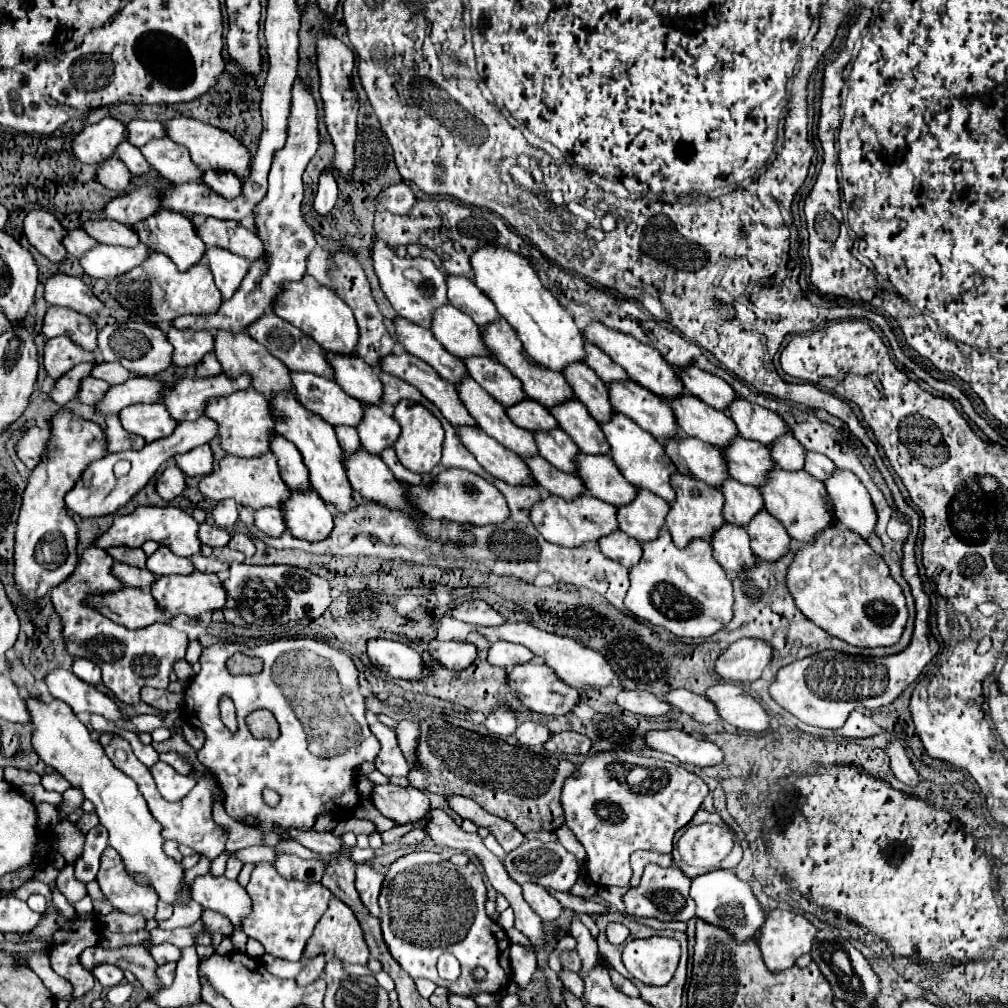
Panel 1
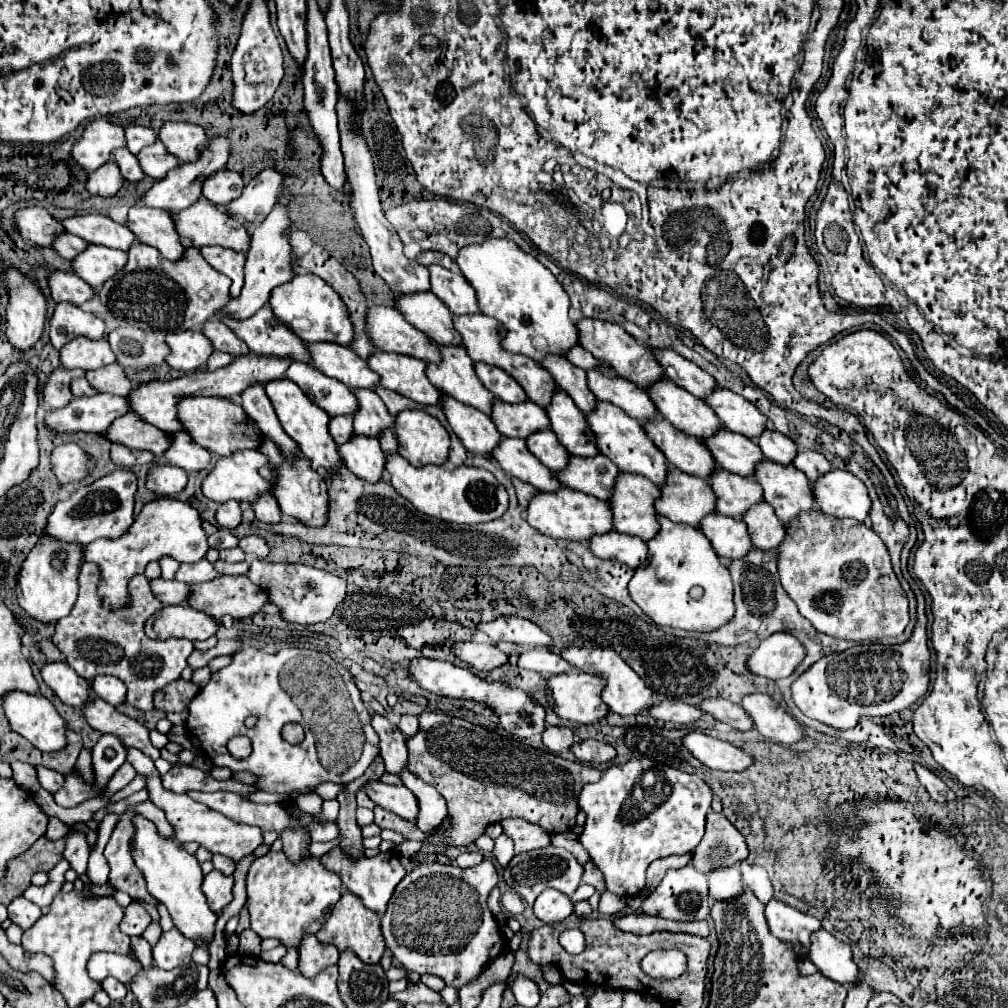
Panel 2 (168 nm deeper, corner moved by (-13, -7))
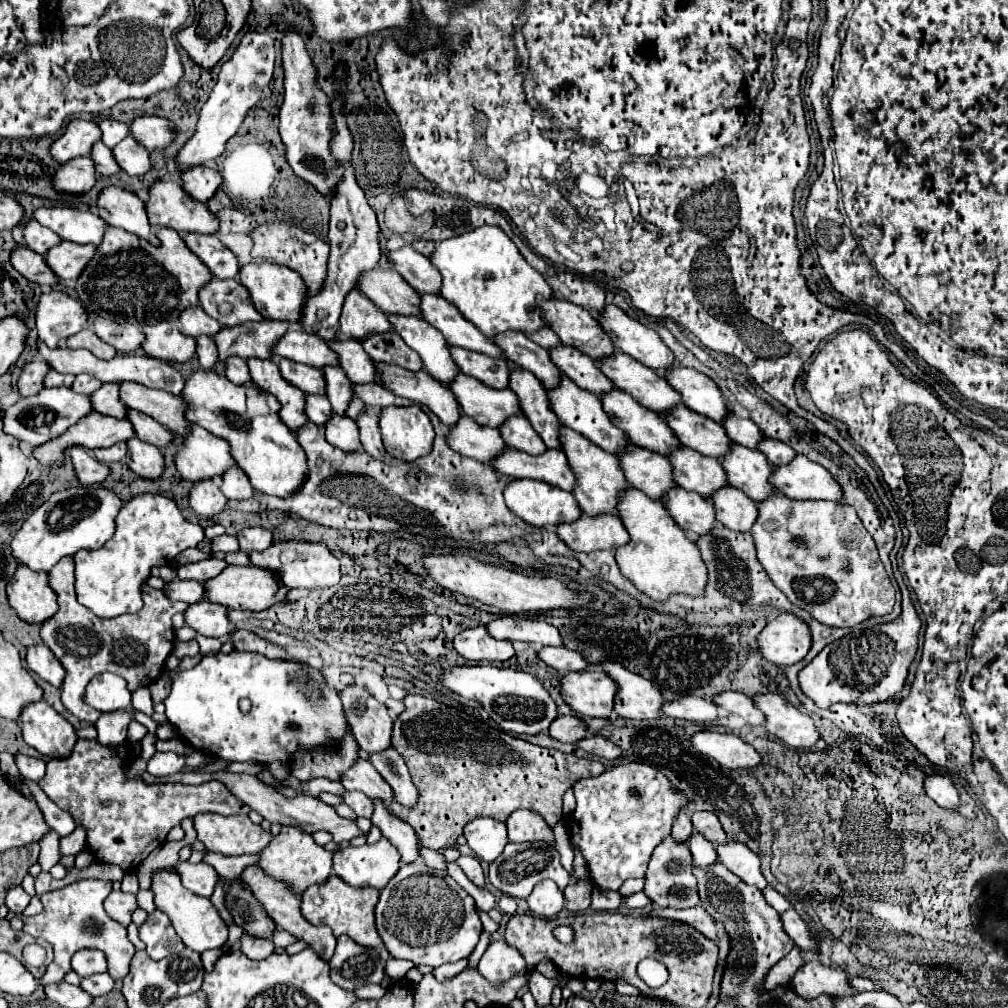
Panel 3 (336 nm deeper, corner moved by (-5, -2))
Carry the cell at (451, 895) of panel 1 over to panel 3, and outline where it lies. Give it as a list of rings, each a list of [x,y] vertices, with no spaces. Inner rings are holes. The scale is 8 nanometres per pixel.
[[[409,863],[397,871],[397,875],[385,885],[385,889],[379,895],[379,903],[375,907],[375,921],[377,931],[391,957],[429,967],[439,967],[443,963],[457,963],[461,959],[467,959],[473,953],[483,931],[473,897],[445,871],[431,869],[425,863]]]

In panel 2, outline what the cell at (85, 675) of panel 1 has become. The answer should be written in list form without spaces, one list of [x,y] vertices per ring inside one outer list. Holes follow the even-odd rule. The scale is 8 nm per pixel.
[[[99,676],[93,680],[93,692],[103,698],[105,702],[119,706],[125,702],[125,684],[121,680],[117,680],[117,676]]]

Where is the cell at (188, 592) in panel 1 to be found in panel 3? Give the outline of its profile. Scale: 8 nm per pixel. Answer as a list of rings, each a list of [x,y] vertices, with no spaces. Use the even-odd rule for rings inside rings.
[[[253,565],[247,567],[225,567],[217,577],[203,583],[205,599],[217,605],[223,605],[227,609],[241,609],[241,611],[263,611],[271,605],[275,605],[281,597],[285,597],[287,589],[277,583],[275,573],[269,573],[267,569],[257,569]]]

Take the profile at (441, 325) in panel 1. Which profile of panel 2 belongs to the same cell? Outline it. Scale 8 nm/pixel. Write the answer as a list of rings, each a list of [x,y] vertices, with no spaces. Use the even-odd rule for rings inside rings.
[[[399,294],[395,298],[395,308],[407,322],[417,326],[417,330],[427,334],[437,344],[461,344],[461,336],[455,332],[451,322],[453,314],[435,294]]]

